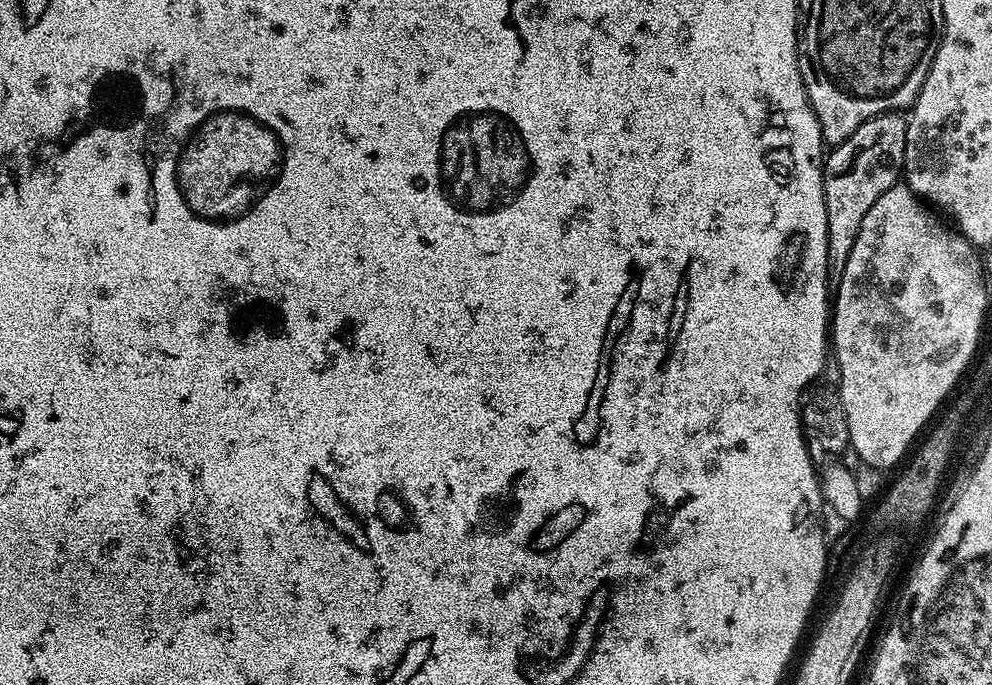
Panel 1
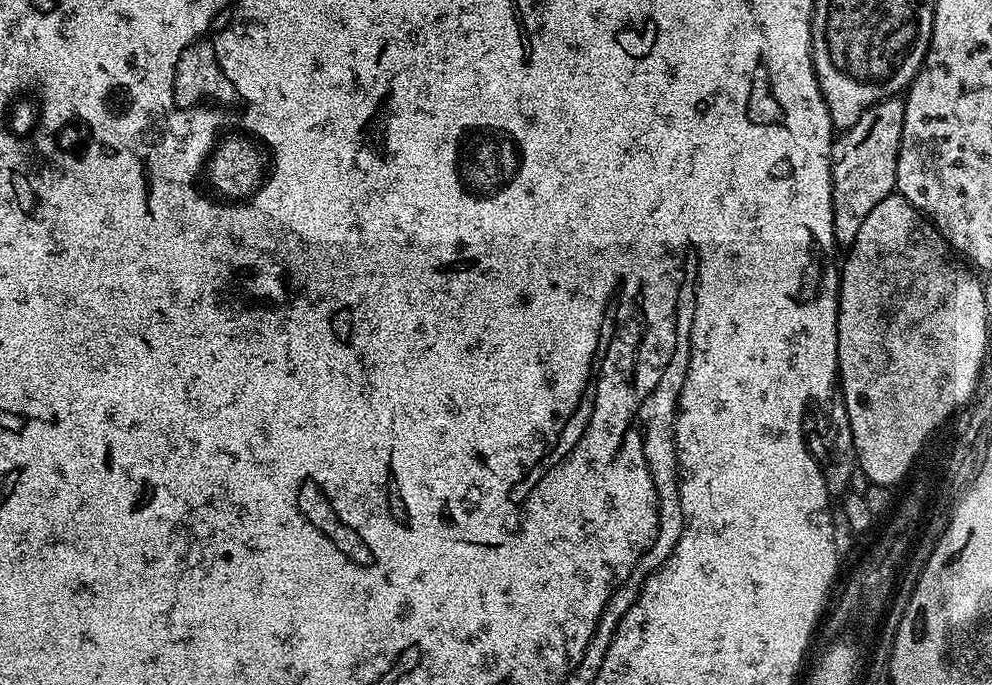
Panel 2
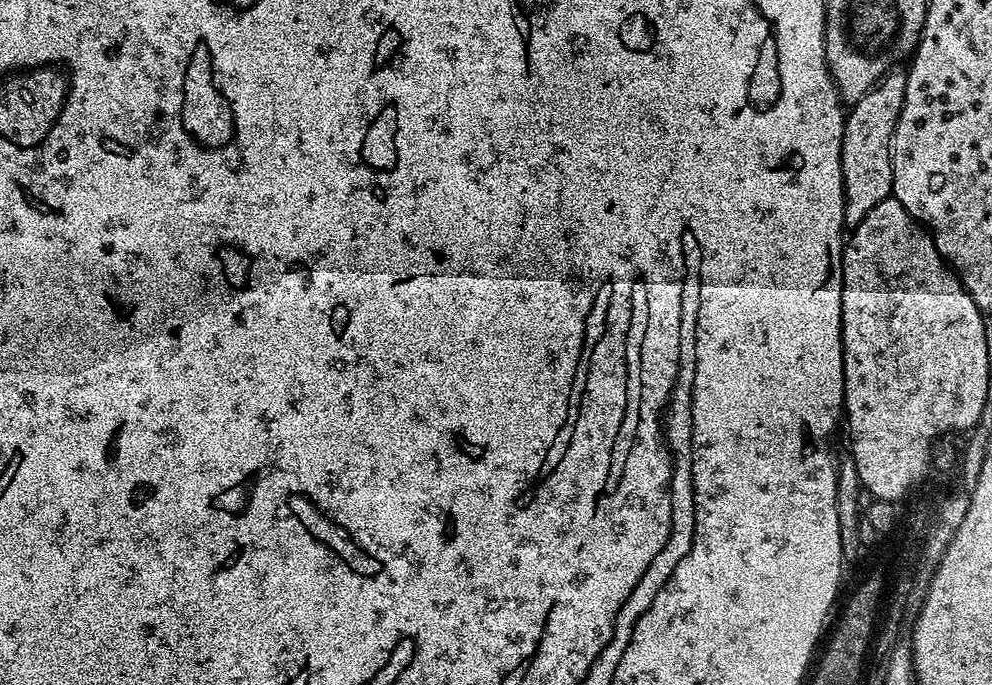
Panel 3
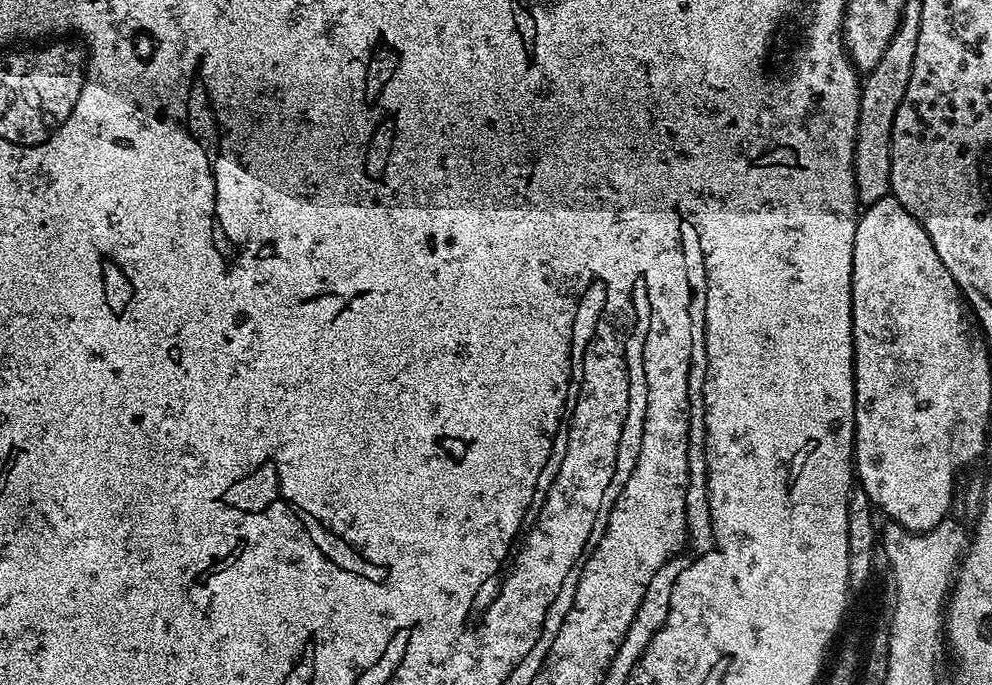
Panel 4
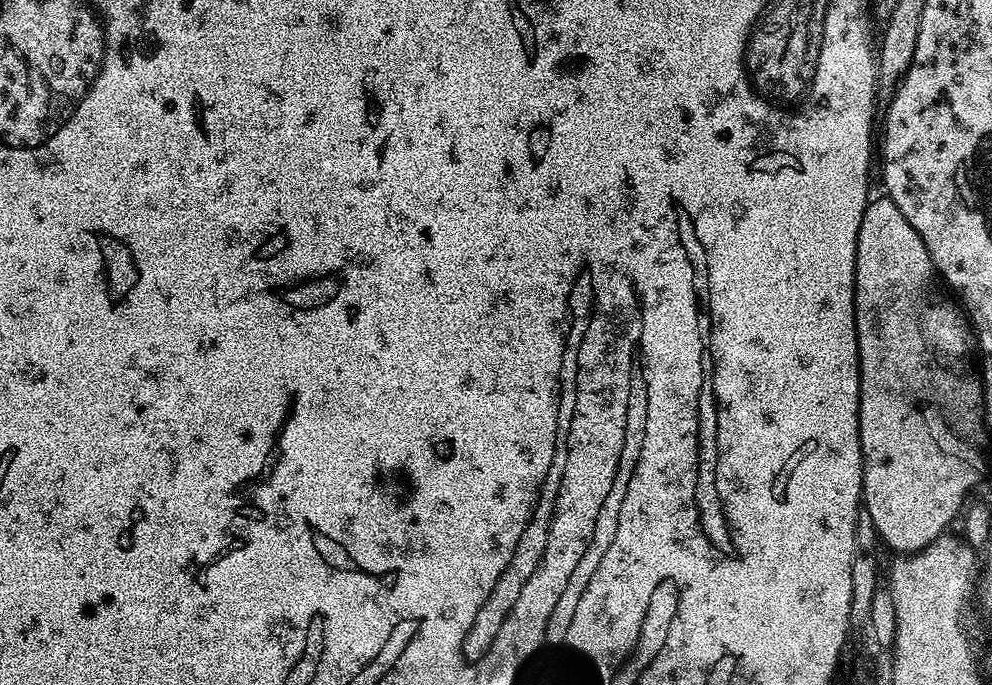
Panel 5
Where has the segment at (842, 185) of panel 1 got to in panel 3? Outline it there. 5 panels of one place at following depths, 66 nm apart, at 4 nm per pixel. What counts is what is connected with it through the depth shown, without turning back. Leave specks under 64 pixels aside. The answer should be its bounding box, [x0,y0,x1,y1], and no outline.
[842,70,907,230]

